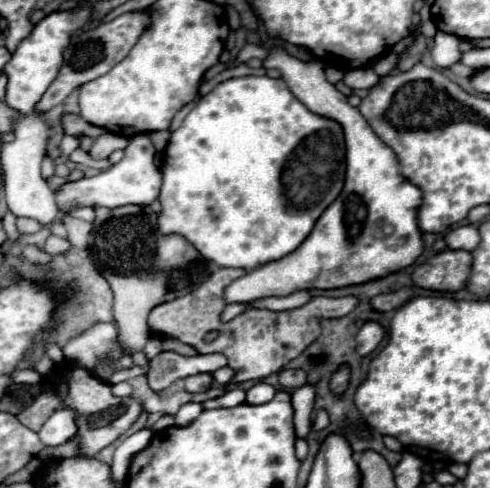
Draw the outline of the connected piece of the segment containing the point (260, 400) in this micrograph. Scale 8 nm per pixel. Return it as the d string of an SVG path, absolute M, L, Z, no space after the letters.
M259 382L259 384L255 384L249 392L247 392L247 398L245 398L245 402L247 404L265 404L265 402L269 402L273 396L275 396L275 388L273 386L269 386L269 384L265 384L265 382Z

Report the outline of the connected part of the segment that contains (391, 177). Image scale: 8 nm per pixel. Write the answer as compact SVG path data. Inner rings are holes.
M273 50L269 54L269 58L263 62L263 66L265 68L277 68L283 74L283 80L289 86L289 90L313 114L323 116L323 118L331 118L337 124L341 124L343 134L345 134L345 162L347 162L345 186L343 186L341 194L333 200L333 204L329 204L329 208L321 214L321 218L317 220L311 234L305 238L305 242L295 252L287 254L281 260L259 266L257 270L247 272L247 276L231 282L225 290L225 300L227 302L251 302L251 300L257 300L257 298L267 298L267 296L289 296L297 290L347 288L347 286L357 286L357 284L365 284L365 282L385 278L399 268L407 268L411 264L411 260L415 264L415 260L425 250L419 220L417 220L417 214L419 214L419 208L421 208L421 202L423 202L423 194L415 184L411 184L399 172L399 160L397 160L395 152L385 142L381 142L381 138L377 138L377 134L365 122L361 112L357 108L349 106L347 98L333 84L329 84L325 80L325 72L323 72L321 62L301 62L293 56L289 56L285 50ZM395 238L405 240L405 244L397 252L393 252Z

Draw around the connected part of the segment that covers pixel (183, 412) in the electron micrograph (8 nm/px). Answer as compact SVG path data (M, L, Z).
M189 402L189 404L181 406L181 410L175 414L175 426L187 426L201 414L201 410L203 410L203 406L197 402Z

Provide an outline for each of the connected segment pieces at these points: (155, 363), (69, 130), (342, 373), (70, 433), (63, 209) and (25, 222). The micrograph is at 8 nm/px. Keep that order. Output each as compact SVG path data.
M161 352L153 360L149 360L147 382L153 392L161 392L175 380L201 372L215 372L223 366L227 366L227 358L223 354L197 354L185 358L175 352Z
M63 114L61 116L61 126L65 134L77 136L77 134L89 134L89 136L101 136L107 130L101 130L99 126L89 126L89 122L85 122L83 118L79 118L77 114Z
M343 366L343 368L339 368L339 372L335 372L333 374L333 378L331 378L331 388L333 388L333 392L343 392L345 388L347 388L347 382L349 382L349 368L347 366Z
M57 410L41 428L39 438L45 446L59 446L67 440L71 440L77 432L77 426L73 422L71 410Z
M139 134L129 138L129 146L125 148L125 158L119 164L113 164L109 170L99 172L91 178L81 178L75 182L65 182L55 190L55 202L59 206L61 214L69 214L73 208L83 206L105 206L105 208L117 208L125 204L151 204L161 188L161 172L153 164L155 148L147 134Z
M17 218L17 230L19 234L35 234L41 226L31 218Z

